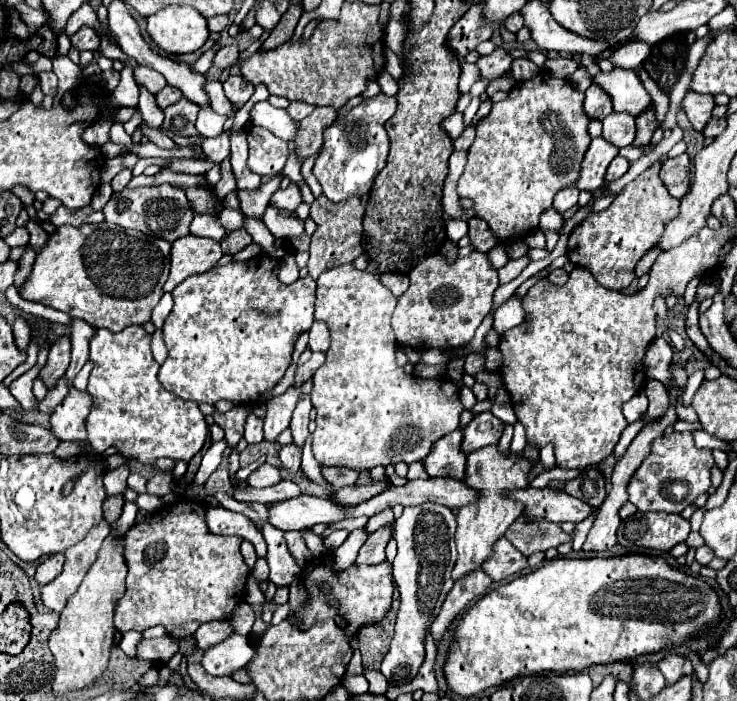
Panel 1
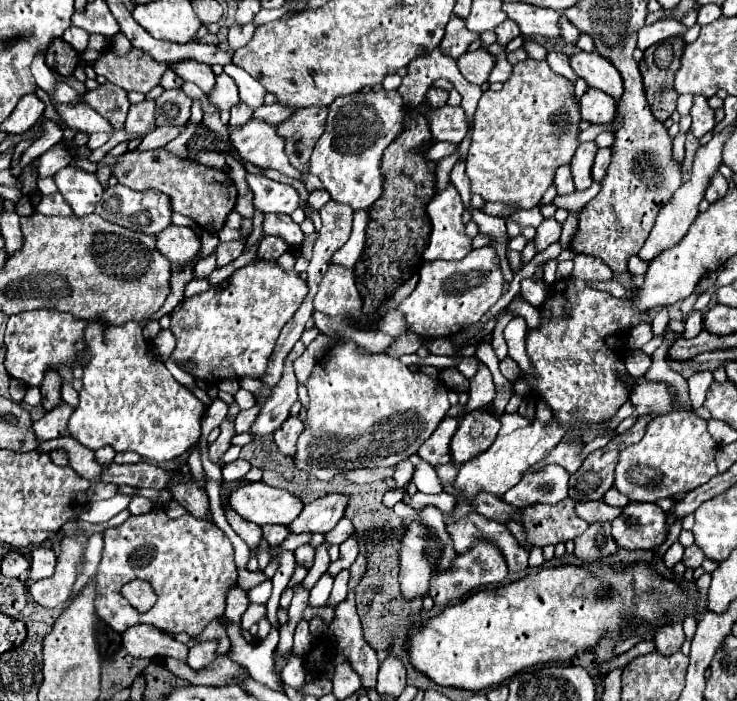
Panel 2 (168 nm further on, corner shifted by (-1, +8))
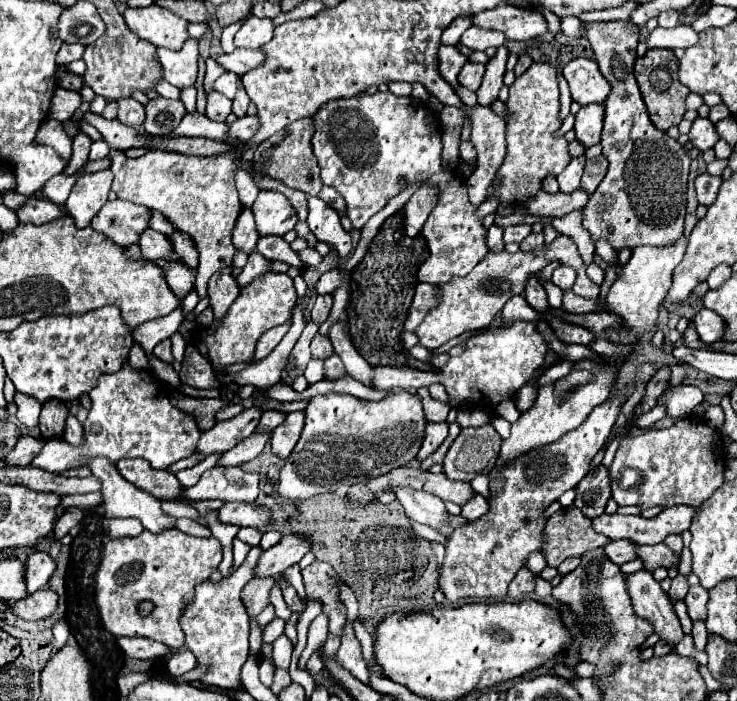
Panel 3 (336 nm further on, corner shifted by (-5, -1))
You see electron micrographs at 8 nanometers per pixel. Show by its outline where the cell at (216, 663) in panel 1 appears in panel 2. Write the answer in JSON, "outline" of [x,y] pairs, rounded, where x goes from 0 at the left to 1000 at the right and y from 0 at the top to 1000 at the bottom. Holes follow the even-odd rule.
{"outline":[[[281,913],[281,916],[265,919],[265,922],[256,927],[256,942],[254,942],[254,947],[256,947],[262,956],[273,956],[273,953],[286,950],[286,944],[294,939],[294,924],[297,924],[297,916],[294,916],[294,913]]]}

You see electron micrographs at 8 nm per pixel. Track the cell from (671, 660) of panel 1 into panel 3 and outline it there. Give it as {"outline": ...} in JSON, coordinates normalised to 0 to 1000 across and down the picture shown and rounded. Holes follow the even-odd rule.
{"outline":[[[870,812],[851,820],[848,832],[862,877],[870,883],[881,883],[881,889],[889,894],[889,903],[894,903],[902,917],[919,920],[927,912],[921,883],[908,852],[900,846],[886,820]]]}

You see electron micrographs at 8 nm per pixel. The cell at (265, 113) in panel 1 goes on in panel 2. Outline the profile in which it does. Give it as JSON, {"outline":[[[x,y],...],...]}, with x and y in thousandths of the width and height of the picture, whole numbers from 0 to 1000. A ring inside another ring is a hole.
{"outline":[[[316,88],[308,91],[308,94],[303,97],[303,103],[311,106],[311,108],[322,117],[322,123],[324,123],[324,137],[327,137],[327,143],[330,143],[341,157],[349,157],[351,151],[357,151],[357,140],[360,140],[362,131],[360,131],[360,126],[357,126],[343,108],[332,106],[332,100],[322,97]]]}

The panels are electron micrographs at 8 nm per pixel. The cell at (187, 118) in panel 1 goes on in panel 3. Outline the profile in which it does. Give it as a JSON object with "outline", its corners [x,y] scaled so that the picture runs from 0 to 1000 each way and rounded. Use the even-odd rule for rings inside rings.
{"outline":[[[205,141],[197,150],[194,184],[202,193],[229,193],[229,187],[235,187],[235,181],[246,173],[246,164],[251,164],[251,153],[243,141]]]}

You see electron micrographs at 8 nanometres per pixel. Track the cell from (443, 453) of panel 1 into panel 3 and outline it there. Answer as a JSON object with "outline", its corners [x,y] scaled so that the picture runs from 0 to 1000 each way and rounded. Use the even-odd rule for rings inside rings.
{"outline":[[[579,603],[577,606],[577,626],[571,632],[571,641],[566,646],[566,655],[571,652],[571,658],[577,652],[582,652],[585,646],[593,643],[593,638],[601,632],[601,626],[607,623],[607,603]]]}

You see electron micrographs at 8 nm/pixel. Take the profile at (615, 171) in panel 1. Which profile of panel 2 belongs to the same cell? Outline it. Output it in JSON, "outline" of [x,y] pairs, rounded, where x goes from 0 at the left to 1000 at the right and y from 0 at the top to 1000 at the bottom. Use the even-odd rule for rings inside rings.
{"outline":[[[813,211],[807,234],[805,234],[805,257],[815,260],[821,254],[826,234],[829,234],[829,211]]]}

